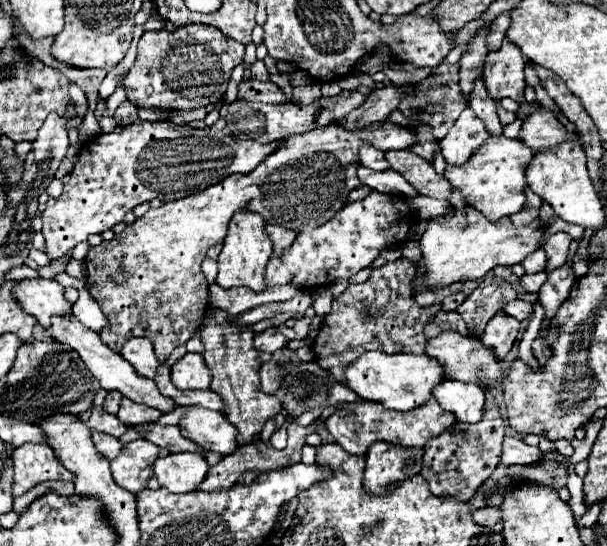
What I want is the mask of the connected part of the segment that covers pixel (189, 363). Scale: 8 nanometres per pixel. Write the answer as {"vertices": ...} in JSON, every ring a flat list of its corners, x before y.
{"vertices":[[186,353,172,367,172,383,178,389,208,389,212,381,212,373,208,371,202,355]]}

